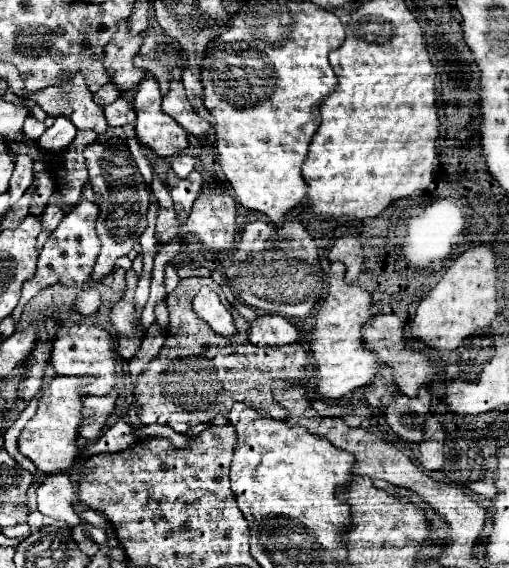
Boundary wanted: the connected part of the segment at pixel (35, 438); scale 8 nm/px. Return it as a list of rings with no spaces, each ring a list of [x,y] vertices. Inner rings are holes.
[[[54,377],[54,381],[42,391],[40,395],[40,403],[36,409],[36,415],[26,423],[20,439],[18,439],[18,447],[20,453],[30,457],[40,473],[62,473],[62,471],[72,471],[74,467],[78,467],[78,455],[80,455],[80,425],[84,421],[84,407],[82,407],[82,399],[84,393],[80,393],[80,387],[86,385],[90,379],[82,379],[82,377]]]

